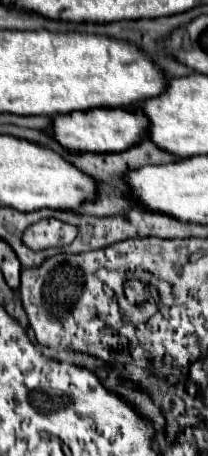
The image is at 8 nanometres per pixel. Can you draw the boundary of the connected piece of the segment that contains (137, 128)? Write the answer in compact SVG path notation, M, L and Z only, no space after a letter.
M90 109L90 111L74 111L70 115L52 117L52 137L70 153L118 153L124 151L138 141L144 139L148 121L142 111L130 113L124 109Z

